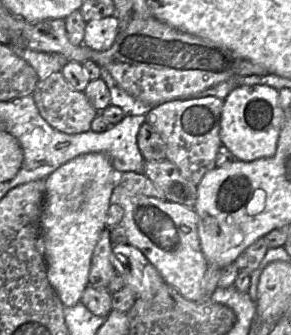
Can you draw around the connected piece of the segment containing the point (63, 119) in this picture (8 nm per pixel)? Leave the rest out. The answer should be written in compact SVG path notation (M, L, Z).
M60 71L39 80L32 97L42 118L66 134L89 131L98 115L85 93L75 90Z

